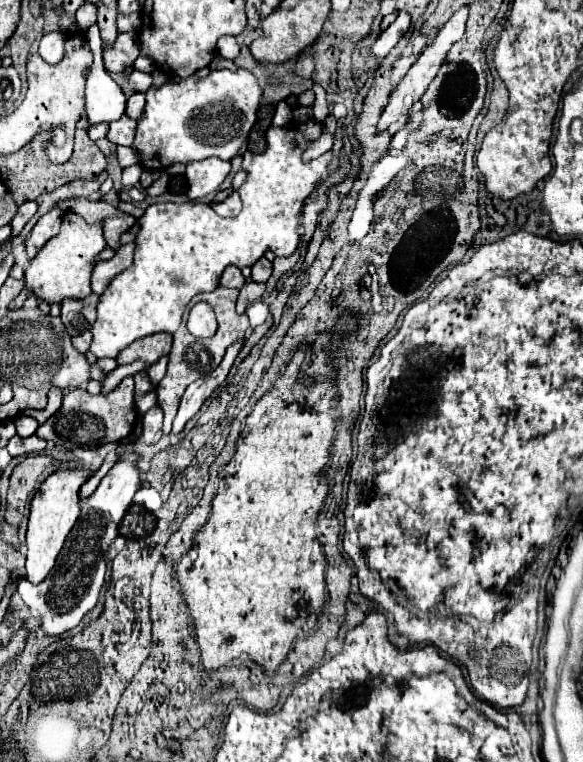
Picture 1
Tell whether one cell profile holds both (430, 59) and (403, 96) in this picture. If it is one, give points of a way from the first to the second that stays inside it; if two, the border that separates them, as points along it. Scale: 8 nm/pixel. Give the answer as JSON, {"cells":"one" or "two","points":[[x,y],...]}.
{"cells":"one","points":[[417,79]]}

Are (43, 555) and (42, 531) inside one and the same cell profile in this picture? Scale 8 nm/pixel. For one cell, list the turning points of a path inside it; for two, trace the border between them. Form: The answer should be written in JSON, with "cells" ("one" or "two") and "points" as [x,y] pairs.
{"cells":"one","points":[[42,543]]}

